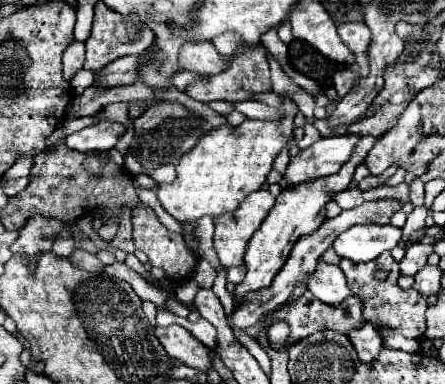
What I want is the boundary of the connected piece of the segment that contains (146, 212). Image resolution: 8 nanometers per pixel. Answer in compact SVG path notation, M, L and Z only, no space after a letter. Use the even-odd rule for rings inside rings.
M140 205L140 211L132 211L131 218L132 225L134 225L134 245L136 249L144 251L148 255L148 261L154 265L154 267L160 267L166 271L168 277L176 277L176 281L182 281L186 277L190 277L190 273L194 271L196 267L196 257L190 253L190 249L186 247L184 243L184 237L178 235L178 233L172 233L168 231L160 221L158 217L154 215L154 211L146 205Z

